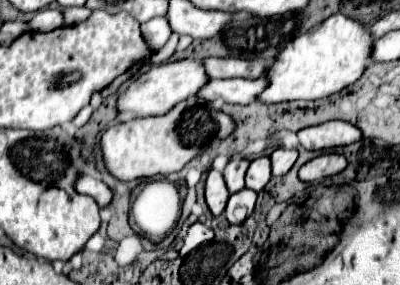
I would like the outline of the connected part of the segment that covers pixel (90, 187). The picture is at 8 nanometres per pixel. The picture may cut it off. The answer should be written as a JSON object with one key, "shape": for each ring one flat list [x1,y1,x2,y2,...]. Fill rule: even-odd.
{"shape":[[81,173,81,175,77,177,77,181,75,181,75,191,77,191,77,193,83,193,83,195,91,195,91,197,99,203,99,207,105,207,105,205,111,201,111,197,113,197,111,189,109,189,103,181,99,181,99,179,95,179,95,177,89,177,89,175,85,175,85,173]]}

